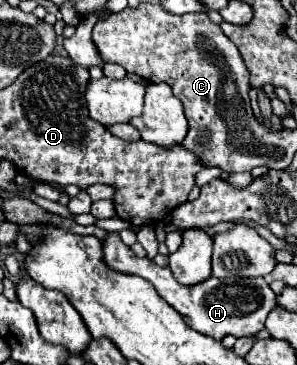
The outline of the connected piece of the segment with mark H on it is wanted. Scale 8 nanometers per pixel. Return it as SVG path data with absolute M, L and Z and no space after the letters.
M107 232L103 240L103 260L105 264L121 274L135 274L145 278L147 282L153 284L157 294L171 306L175 308L185 324L193 328L195 332L201 332L213 340L221 340L223 336L231 334L235 338L243 336L255 336L259 330L263 330L265 318L271 312L271 308L277 304L277 296L269 288L269 284L263 278L245 278L245 282L227 282L227 280L217 280L211 276L209 280L203 280L201 284L185 288L183 284L177 284L173 278L173 272L169 268L161 268L149 258L139 258L133 254L129 246L121 242L119 232Z

